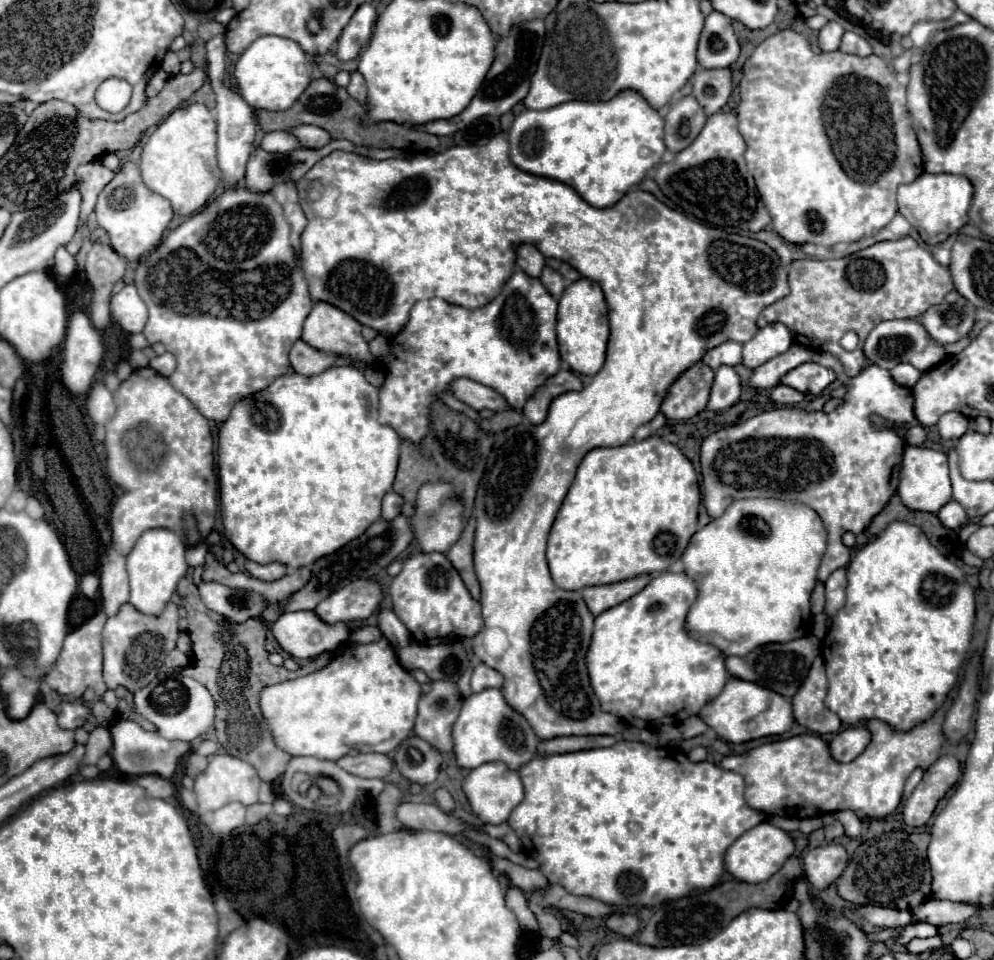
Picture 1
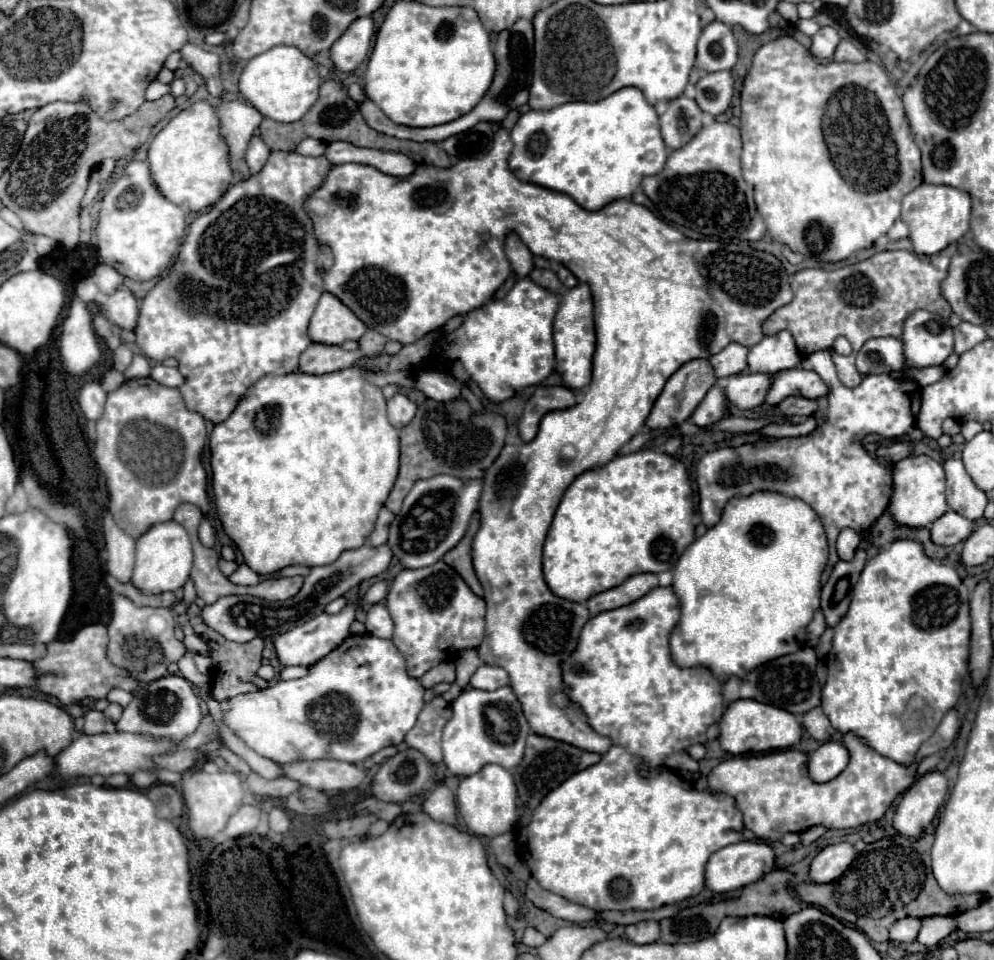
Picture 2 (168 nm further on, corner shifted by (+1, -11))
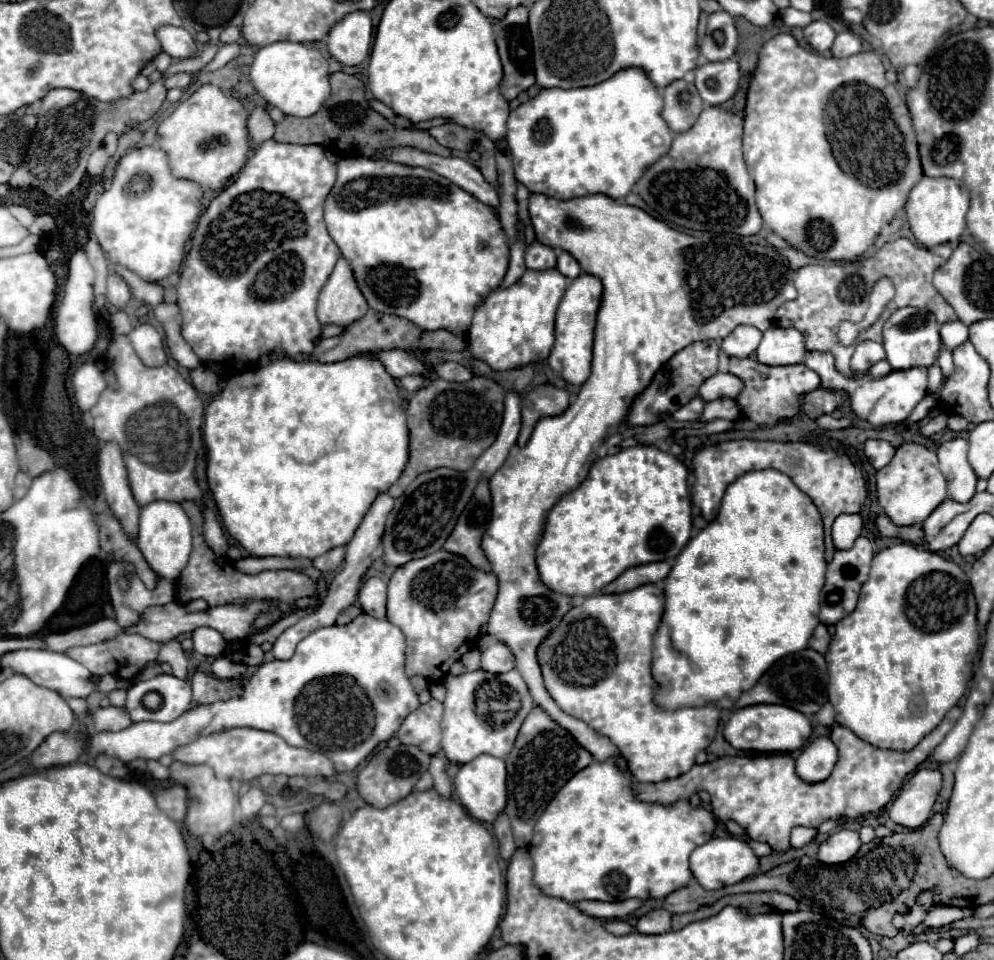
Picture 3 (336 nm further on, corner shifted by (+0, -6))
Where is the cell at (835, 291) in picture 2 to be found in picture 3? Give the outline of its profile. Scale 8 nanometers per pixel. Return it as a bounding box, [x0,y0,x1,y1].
[776,239,956,377]

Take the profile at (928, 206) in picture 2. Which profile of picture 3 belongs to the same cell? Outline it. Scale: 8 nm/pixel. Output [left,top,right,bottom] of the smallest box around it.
[906,177,970,247]

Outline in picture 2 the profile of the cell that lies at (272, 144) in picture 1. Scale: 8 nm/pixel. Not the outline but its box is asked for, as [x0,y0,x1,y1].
[297,138,325,156]

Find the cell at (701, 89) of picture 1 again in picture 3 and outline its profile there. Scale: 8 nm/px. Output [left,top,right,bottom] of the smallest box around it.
[696,61,740,105]

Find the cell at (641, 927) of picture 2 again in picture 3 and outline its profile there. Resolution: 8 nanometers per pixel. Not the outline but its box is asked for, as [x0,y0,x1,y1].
[636,909,672,935]

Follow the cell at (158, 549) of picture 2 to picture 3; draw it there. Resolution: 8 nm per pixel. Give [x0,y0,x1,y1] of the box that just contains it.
[136,501,192,581]

